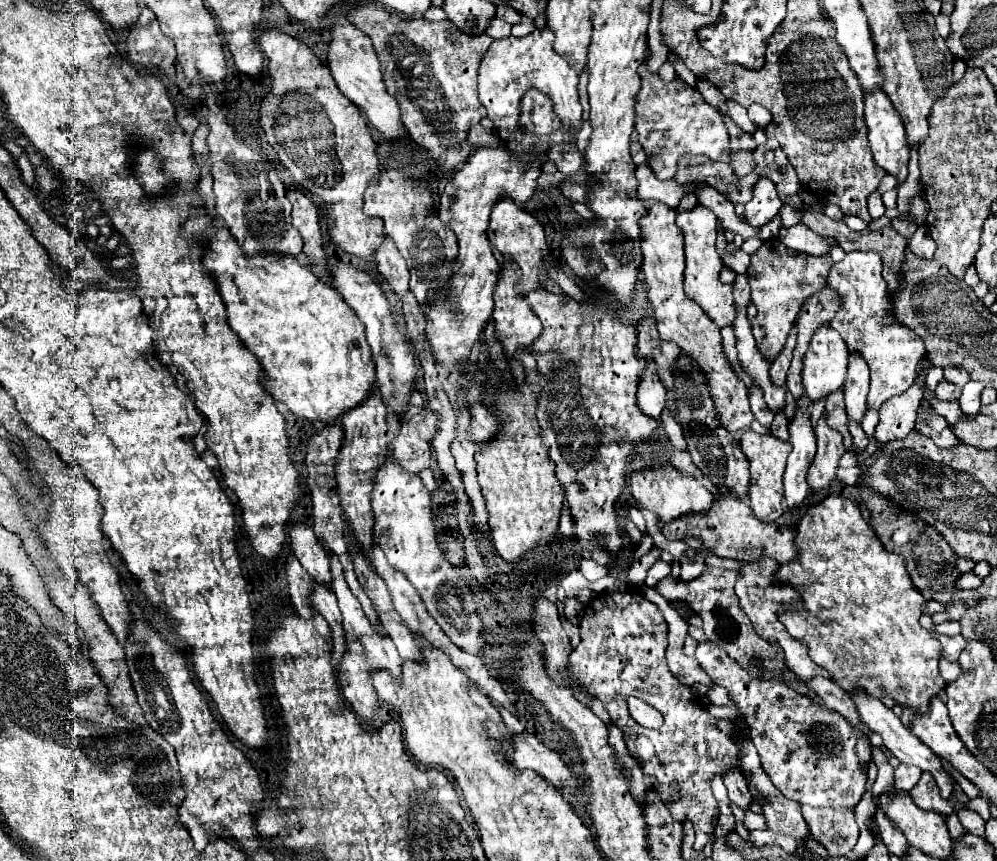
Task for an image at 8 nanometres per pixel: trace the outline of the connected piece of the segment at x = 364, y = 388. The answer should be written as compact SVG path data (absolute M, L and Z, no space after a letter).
M193 210L189 222L185 222L181 234L207 236L207 254L203 266L215 274L219 292L227 306L229 326L243 340L245 346L259 358L265 368L265 388L277 402L283 402L295 416L309 422L335 424L343 414L359 406L375 388L373 354L365 340L365 326L357 318L355 310L337 294L335 288L321 282L313 272L297 262L297 258L247 258L227 228L219 228L219 220L205 210Z

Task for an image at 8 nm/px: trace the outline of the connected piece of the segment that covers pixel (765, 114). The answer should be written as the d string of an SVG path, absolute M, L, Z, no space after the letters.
M751 104L751 106L747 108L747 112L749 112L749 118L751 118L753 122L757 122L761 128L765 128L765 126L771 122L769 110L763 108L763 106L759 106L759 104Z

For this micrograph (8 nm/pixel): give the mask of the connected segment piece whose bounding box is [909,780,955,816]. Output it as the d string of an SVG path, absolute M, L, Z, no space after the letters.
M919 780L917 786L909 794L911 794L913 802L923 810L937 810L943 816L949 816L955 812L955 804L945 802L939 796L939 788L937 788L935 780Z

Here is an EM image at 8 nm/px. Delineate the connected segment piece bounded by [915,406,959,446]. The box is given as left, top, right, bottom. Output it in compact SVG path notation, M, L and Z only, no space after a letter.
M919 408L917 414L917 426L915 430L927 438L931 438L937 446L941 446L941 440L947 440L947 446L955 446L959 440L957 436L949 430L949 424L943 416L935 414L931 408Z

